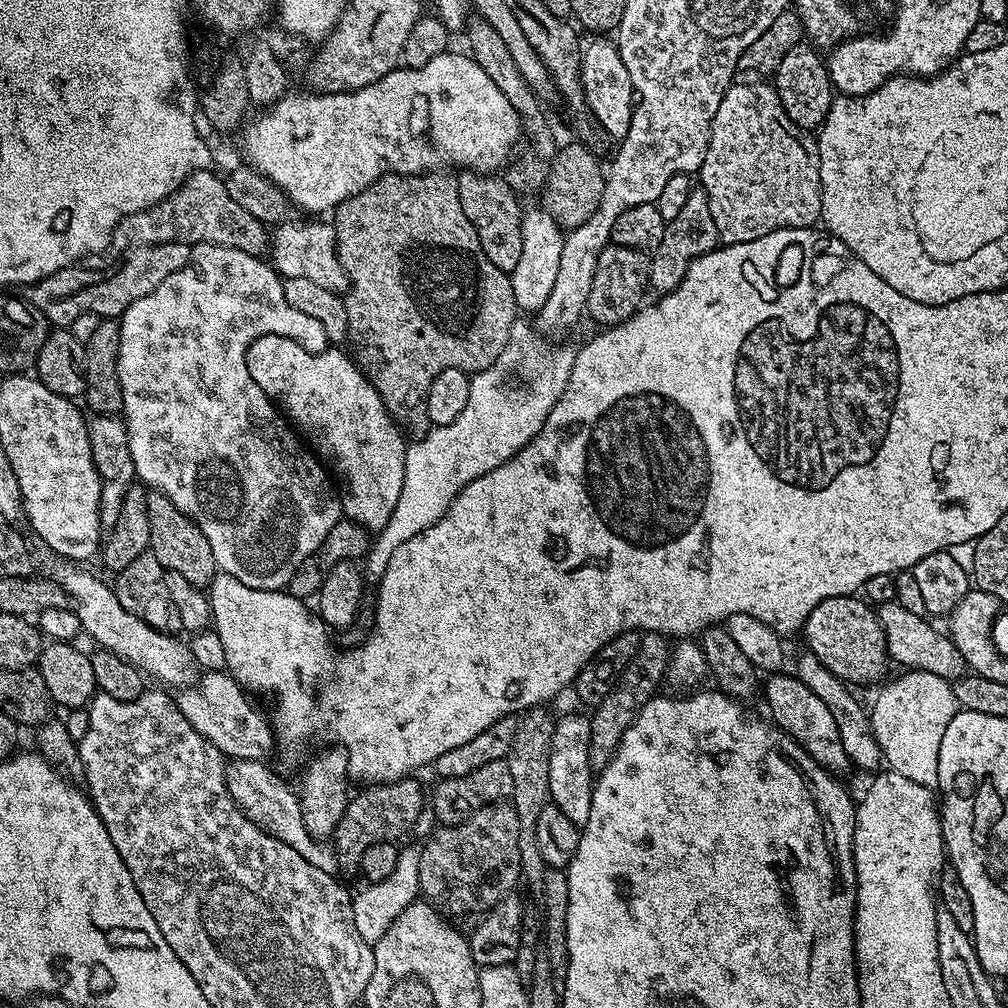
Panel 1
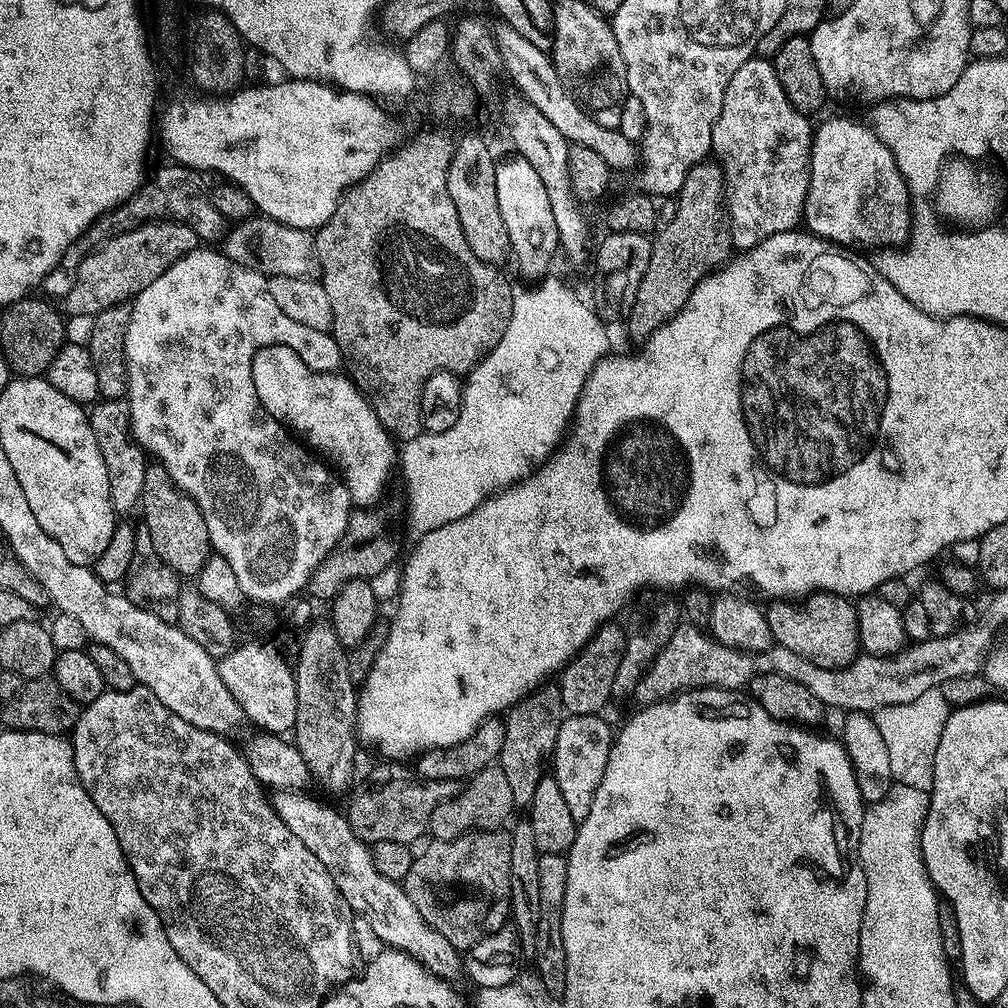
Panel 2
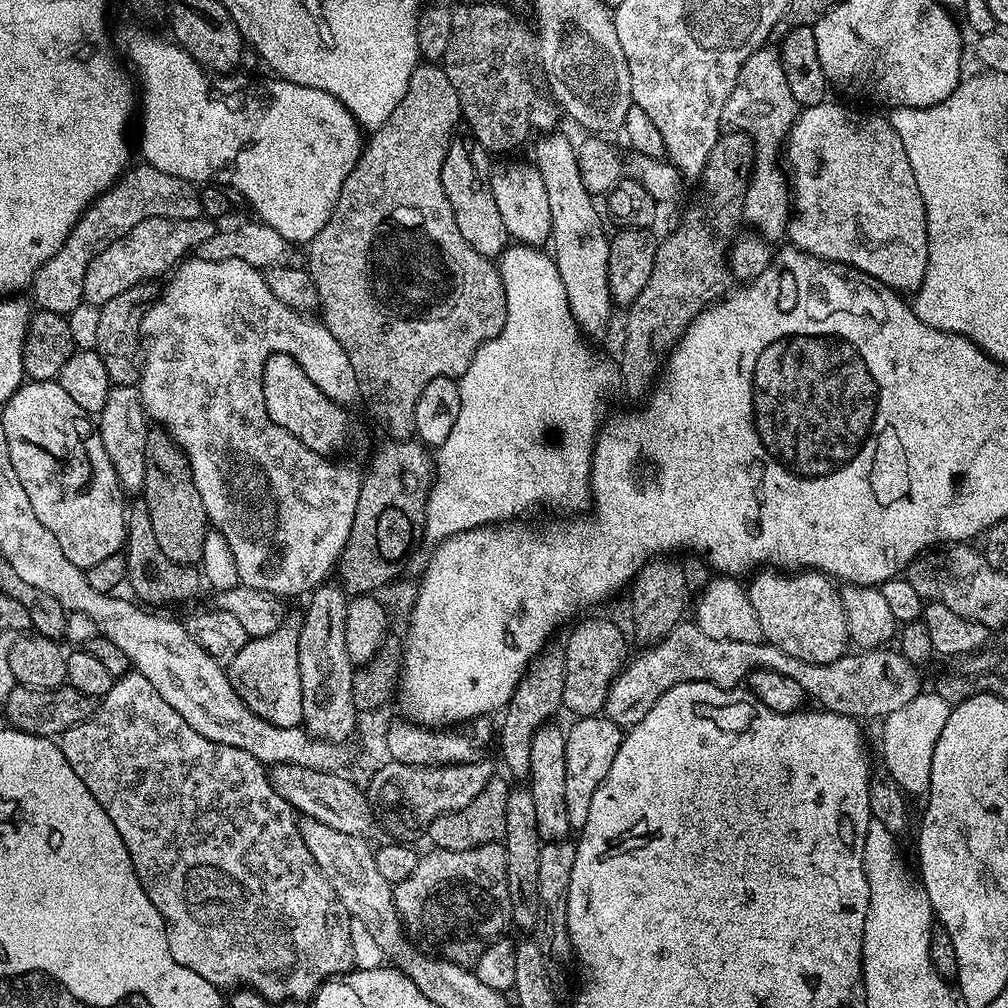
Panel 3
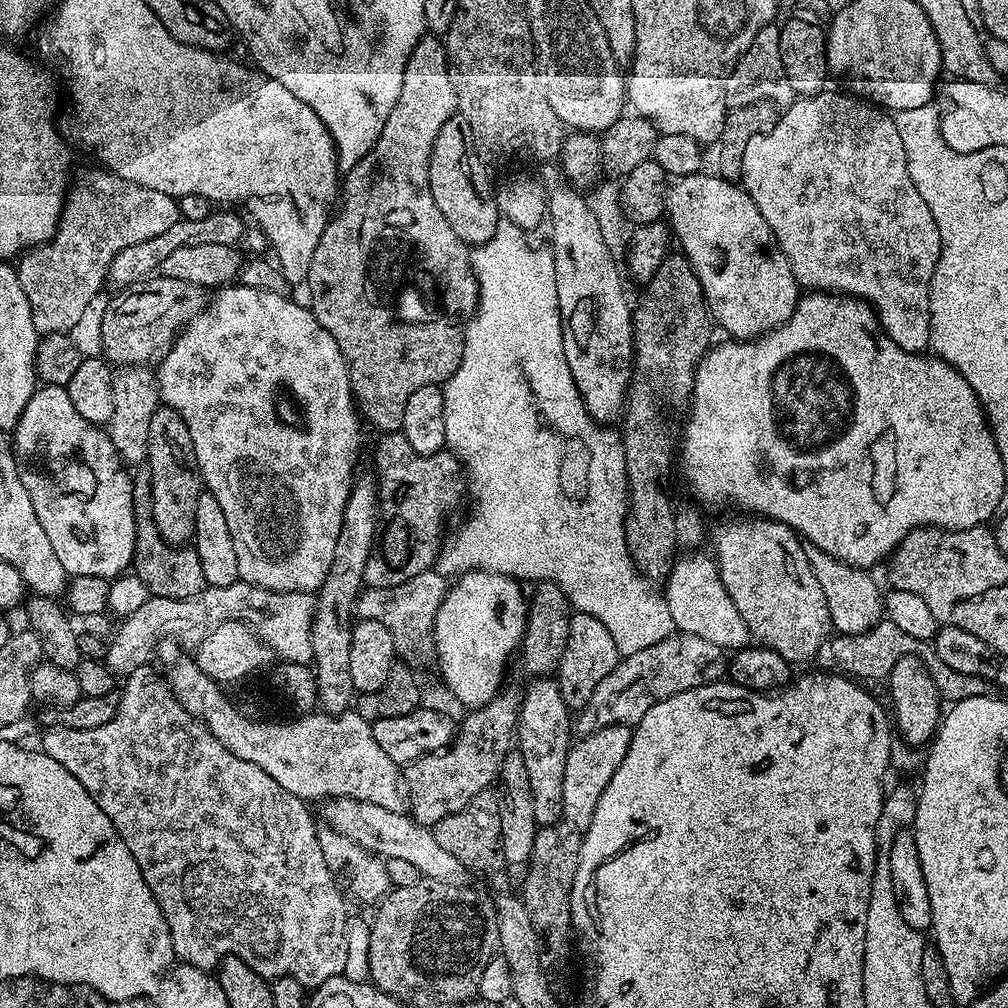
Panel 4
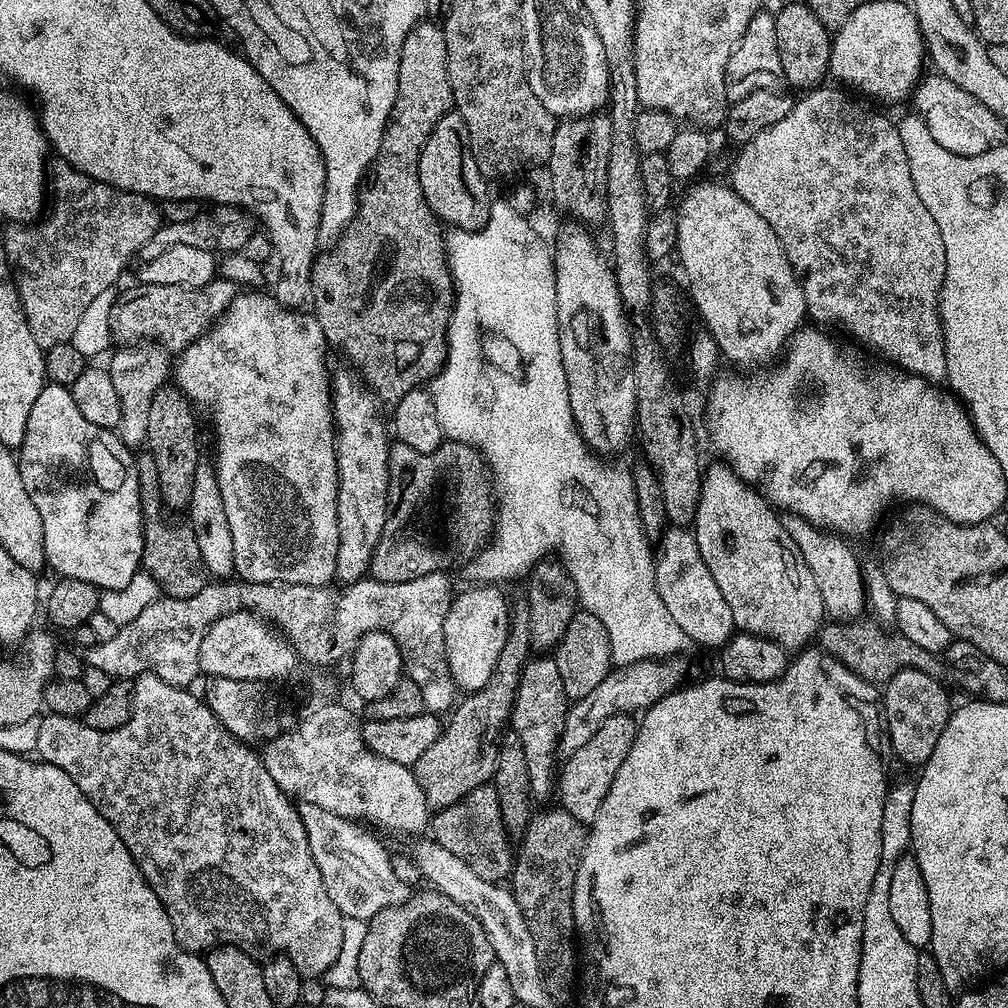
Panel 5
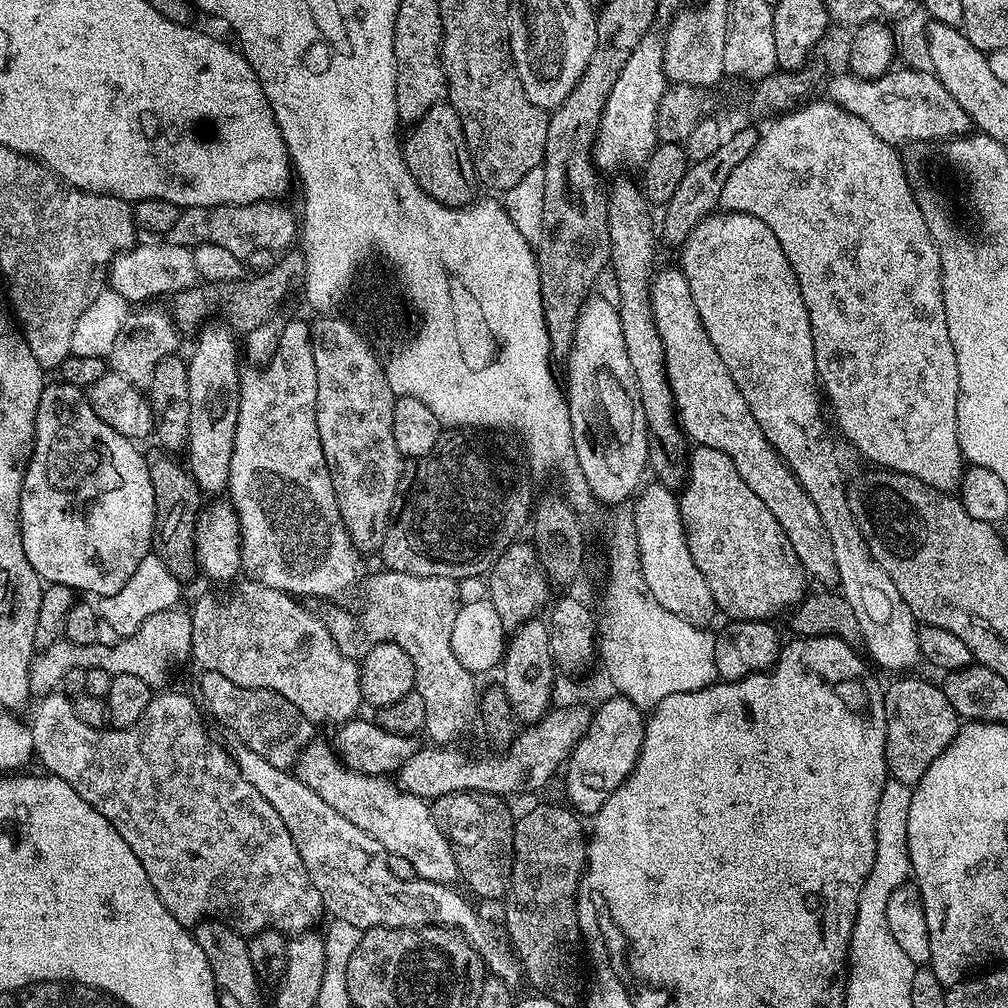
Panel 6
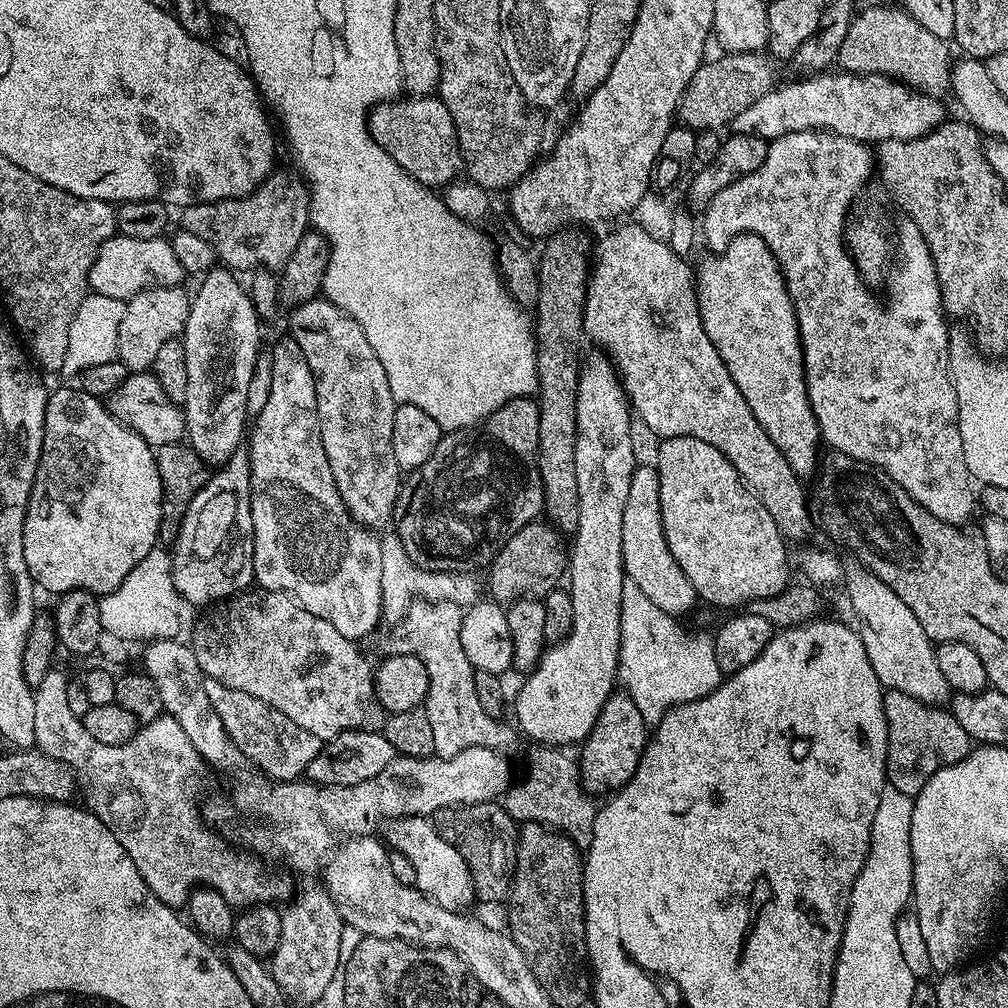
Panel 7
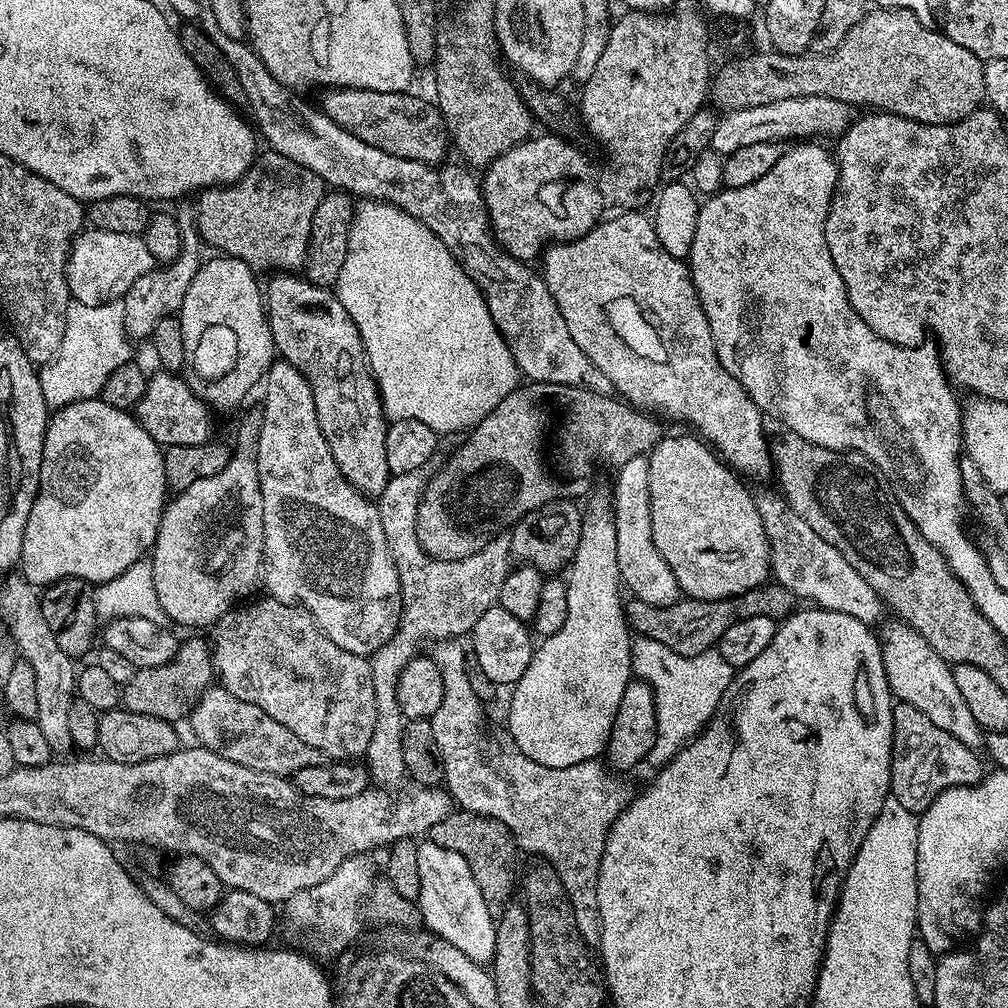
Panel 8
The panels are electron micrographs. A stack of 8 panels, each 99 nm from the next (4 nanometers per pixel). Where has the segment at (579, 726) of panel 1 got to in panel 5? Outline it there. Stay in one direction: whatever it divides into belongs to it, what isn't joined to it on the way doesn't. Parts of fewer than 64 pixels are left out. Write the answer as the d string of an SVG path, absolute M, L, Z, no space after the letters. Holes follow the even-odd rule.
M619 714L606 718L591 739L583 743L563 761L564 769L558 772L558 792L560 788L559 807L569 812L581 822L591 822L598 814L598 806L606 798L610 786L614 782L614 774L618 774L618 766L626 762L626 754L634 746L637 721L631 715Z

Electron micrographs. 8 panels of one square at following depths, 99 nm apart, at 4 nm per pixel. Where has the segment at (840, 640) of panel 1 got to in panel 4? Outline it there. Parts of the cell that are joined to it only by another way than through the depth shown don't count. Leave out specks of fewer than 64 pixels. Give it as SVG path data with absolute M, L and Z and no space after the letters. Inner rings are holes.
M744 518L748 520L724 520L710 532L710 546L714 553L716 569L720 572L726 592L738 606L742 622L746 622L748 635L757 645L782 654L793 665L812 660L820 647L829 643L833 635L832 618L826 604L826 594L818 584L818 578L804 553L801 537L785 524L767 518Z

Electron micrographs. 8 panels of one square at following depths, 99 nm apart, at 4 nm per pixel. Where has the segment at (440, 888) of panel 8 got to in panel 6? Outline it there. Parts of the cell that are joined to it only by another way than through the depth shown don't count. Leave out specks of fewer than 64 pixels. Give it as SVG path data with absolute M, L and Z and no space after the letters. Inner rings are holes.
M313 742L305 746L304 751L295 762L294 775L302 782L306 782L306 786L310 786L310 790L314 790L318 794L318 798L322 798L322 802L326 802L326 806L338 810L338 814L342 814L342 818L350 818L350 822L354 822L354 826L358 826L358 830L366 830L366 834L370 834L370 838L374 838L374 842L381 844L385 852L408 859L414 866L419 879L451 885L452 879L455 881L459 877L460 871L448 839L432 820L429 801L401 790L393 781L392 785L391 779L382 776L367 776L350 770L337 756L335 747L331 743Z

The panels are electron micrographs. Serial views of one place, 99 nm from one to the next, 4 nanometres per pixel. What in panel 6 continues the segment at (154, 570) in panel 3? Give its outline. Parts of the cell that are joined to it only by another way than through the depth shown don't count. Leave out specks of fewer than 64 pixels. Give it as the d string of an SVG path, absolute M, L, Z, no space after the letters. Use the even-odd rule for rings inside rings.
M159 446L147 449L146 459L150 470L150 486L156 495L156 531L154 533L154 552L166 564L166 570L181 582L188 582L192 571L197 571L196 562L196 517L202 507L202 493L196 479L183 463L175 460L171 451Z

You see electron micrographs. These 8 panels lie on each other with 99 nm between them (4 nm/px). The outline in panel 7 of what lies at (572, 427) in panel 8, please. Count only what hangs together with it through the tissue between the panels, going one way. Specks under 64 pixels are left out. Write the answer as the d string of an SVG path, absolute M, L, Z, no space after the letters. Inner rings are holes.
M519 396L517 400L509 400L507 404L504 404L496 412L491 412L488 417L481 420L479 424L473 424L470 428L458 428L441 435L434 454L430 454L430 458L426 458L426 462L422 462L422 466L407 477L407 486L401 487L400 497L396 499L394 531L402 542L402 546L406 546L406 554L410 558L410 562L414 562L422 570L430 570L431 572L475 573L477 571L475 568L482 567L481 569L483 569L485 564L491 563L497 553L502 550L502 546L506 546L506 542L510 538L514 538L514 534L518 534L518 530L522 530L522 526L533 523L533 521L539 517L536 515L538 515L539 512L541 515L541 513L545 511L544 487L542 486L542 478L538 470L538 462L536 461L536 455L538 454L539 421L539 403L537 403L535 399L527 396Z

